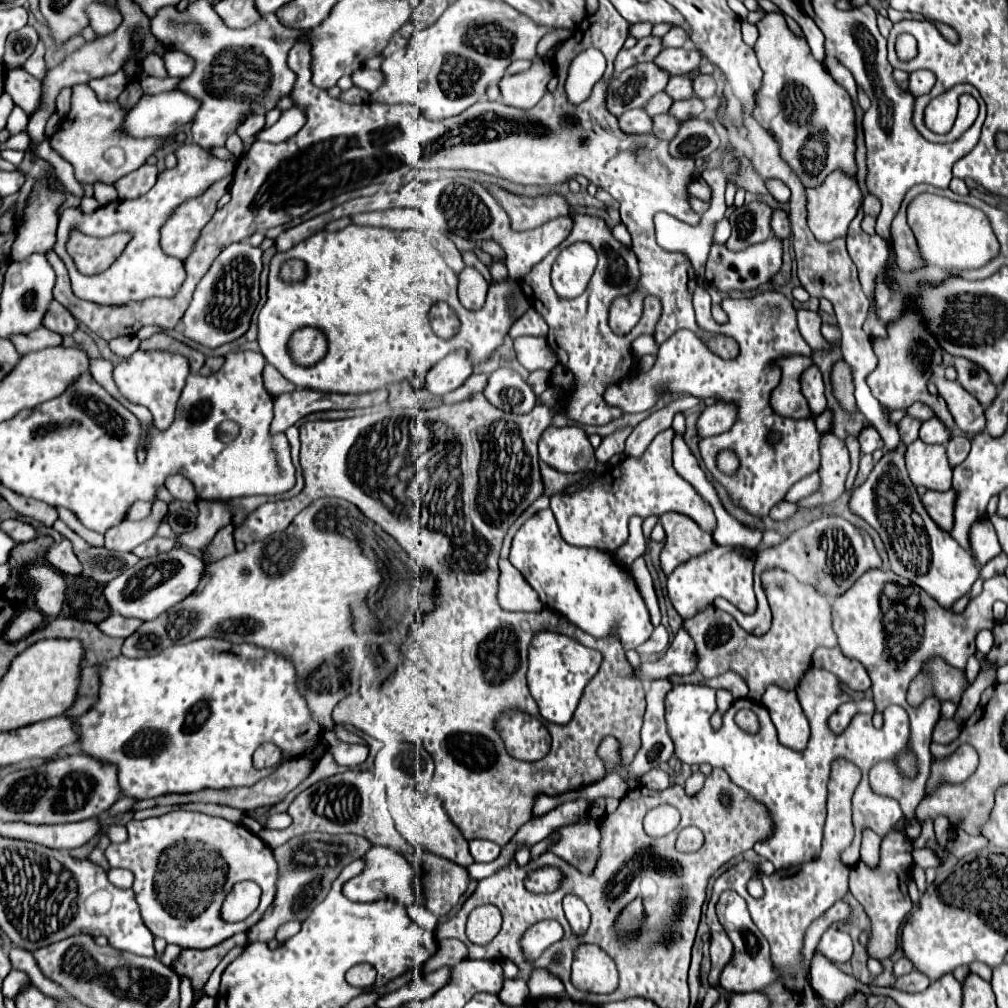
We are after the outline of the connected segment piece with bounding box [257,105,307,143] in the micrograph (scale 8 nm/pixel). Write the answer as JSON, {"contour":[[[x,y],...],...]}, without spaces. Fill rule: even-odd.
{"contour":[[[295,105],[295,107],[287,109],[287,111],[283,111],[281,119],[275,125],[259,131],[257,139],[259,141],[269,141],[269,143],[287,141],[289,137],[293,137],[305,125],[305,119],[307,119],[305,117],[305,109],[299,107],[299,105]]]}

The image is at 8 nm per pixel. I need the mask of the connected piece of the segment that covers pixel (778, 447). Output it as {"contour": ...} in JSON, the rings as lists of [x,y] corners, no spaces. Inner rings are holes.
{"contour":[[[697,287],[693,295],[693,307],[697,315],[699,329],[707,333],[719,333],[733,337],[739,345],[737,359],[721,359],[711,353],[707,345],[689,329],[675,331],[657,353],[657,363],[649,373],[633,373],[619,383],[613,383],[605,389],[605,401],[613,407],[621,407],[623,413],[639,413],[647,411],[661,397],[655,389],[665,385],[665,393],[689,393],[695,397],[719,397],[719,401],[733,401],[739,407],[737,423],[731,431],[721,433],[717,437],[705,437],[699,443],[701,457],[713,477],[723,483],[735,501],[735,505],[743,507],[751,515],[765,517],[773,505],[783,501],[783,495],[795,485],[799,479],[811,475],[819,467],[819,439],[821,435],[815,429],[813,419],[789,419],[777,415],[769,407],[769,395],[777,387],[781,379],[779,367],[771,361],[781,355],[811,355],[811,347],[805,343],[801,333],[797,331],[795,309],[791,301],[775,291],[761,293],[753,299],[741,299],[735,303],[725,303],[725,311],[729,313],[729,321],[725,325],[715,323],[711,317],[711,299],[705,287]],[[771,431],[779,431],[783,437],[779,443],[769,445],[767,435]],[[721,451],[733,451],[739,459],[739,467],[733,475],[721,475],[717,469],[717,455]]]}

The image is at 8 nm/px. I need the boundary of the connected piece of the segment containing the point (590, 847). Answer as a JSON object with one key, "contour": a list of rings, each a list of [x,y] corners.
{"contour":[[[585,815],[579,823],[557,827],[553,833],[559,833],[559,841],[549,843],[551,853],[573,863],[577,869],[595,867],[601,837],[597,831],[597,821],[593,817]]]}

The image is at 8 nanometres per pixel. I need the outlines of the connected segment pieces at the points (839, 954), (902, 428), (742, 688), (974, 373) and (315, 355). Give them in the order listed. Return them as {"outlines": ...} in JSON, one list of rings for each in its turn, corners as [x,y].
{"outlines":[[[[827,929],[817,945],[817,953],[825,955],[831,963],[835,965],[841,965],[841,963],[847,963],[853,955],[853,943],[851,943],[851,937],[841,931],[841,929]]],[[[913,417],[901,419],[901,421],[897,423],[897,431],[899,431],[899,435],[901,435],[901,441],[903,441],[905,445],[913,443],[913,441],[917,439],[919,427],[921,427],[921,421],[917,421],[917,419],[913,419]]],[[[725,673],[725,675],[721,675],[721,677],[715,677],[713,679],[713,689],[727,689],[727,691],[731,691],[731,695],[735,697],[735,699],[743,699],[743,697],[747,697],[747,685],[745,685],[745,681],[739,677],[739,675],[735,675],[735,673]]],[[[955,357],[953,365],[957,369],[957,383],[961,383],[961,387],[969,391],[983,407],[989,407],[997,395],[997,387],[991,383],[989,375],[979,365],[963,357]]],[[[317,327],[297,329],[289,339],[289,353],[297,365],[311,367],[327,353],[325,333]]]]}

